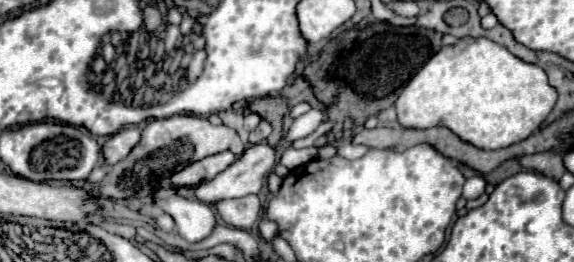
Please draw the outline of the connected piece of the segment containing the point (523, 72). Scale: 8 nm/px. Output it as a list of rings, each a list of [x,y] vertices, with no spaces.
[[[466,37],[458,45],[444,45],[430,61],[412,77],[396,101],[398,123],[406,129],[430,129],[430,127],[448,127],[460,141],[472,143],[478,149],[502,149],[518,141],[528,139],[534,131],[540,129],[548,113],[556,103],[556,89],[550,87],[544,69],[532,63],[524,63],[514,57],[506,47],[480,37]]]

